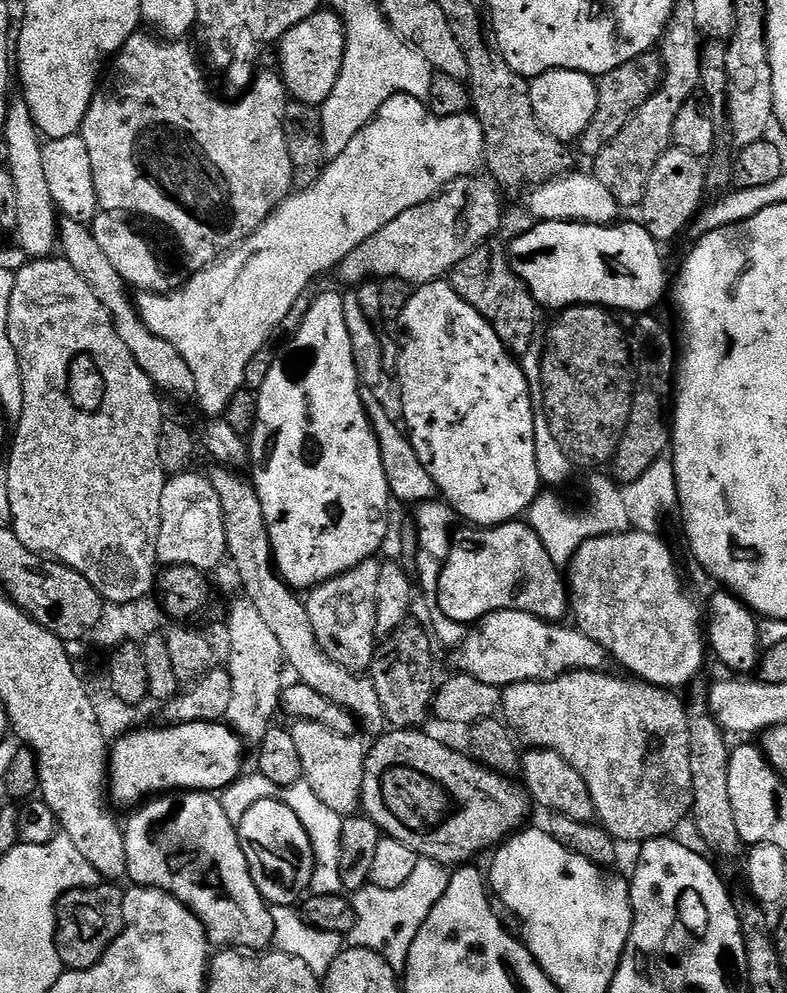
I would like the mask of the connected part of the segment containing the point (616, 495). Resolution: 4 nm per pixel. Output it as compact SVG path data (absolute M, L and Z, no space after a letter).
M594 476L588 486L588 509L574 512L554 494L541 493L528 511L528 524L539 536L550 560L559 568L567 567L572 556L590 538L629 531L631 524L621 487L609 476Z

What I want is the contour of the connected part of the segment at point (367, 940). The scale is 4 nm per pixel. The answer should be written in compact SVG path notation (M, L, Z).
M423 858L417 859L417 861L412 872L410 868L410 871L401 880L399 888L384 890L365 886L351 897L352 905L356 911L356 921L354 922L354 930L350 930L347 934L347 943L353 948L365 948L376 952L398 974L407 969L408 955L414 946L414 938L418 938L418 930L422 930L426 918L430 918L430 910L434 910L438 906L438 898L442 898L442 894L446 894L446 888L450 883L450 872L445 865Z

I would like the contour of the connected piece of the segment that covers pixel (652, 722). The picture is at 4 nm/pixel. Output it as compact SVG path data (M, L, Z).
M582 670L581 672L564 672L561 676L555 676L553 680L527 680L521 684L509 684L502 692L502 716L506 721L509 729L521 741L528 743L529 749L545 748L554 750L562 754L582 778L586 778L586 786L590 786L590 798L594 798L596 807L596 820L599 827L611 834L613 840L623 842L629 840L633 846L639 845L646 840L659 840L668 838L673 835L672 832L684 819L688 820L690 813L693 811L692 805L692 779L690 778L690 730L688 729L689 713L680 705L679 695L671 691L657 688L654 684L645 684L643 680L629 678L627 675L611 676L608 670Z

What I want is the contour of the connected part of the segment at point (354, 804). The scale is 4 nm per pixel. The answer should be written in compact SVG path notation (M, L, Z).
M312 720L295 721L290 728L294 746L301 755L304 779L313 792L330 808L347 818L361 807L360 794L365 774L365 745L357 737L336 735Z

